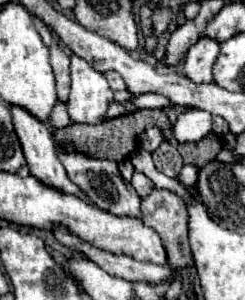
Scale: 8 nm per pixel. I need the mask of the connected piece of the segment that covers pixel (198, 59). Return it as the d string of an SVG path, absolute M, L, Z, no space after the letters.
M202 36L186 54L186 60L184 60L186 76L198 84L212 82L214 80L212 66L218 54L220 54L220 42L208 36Z

